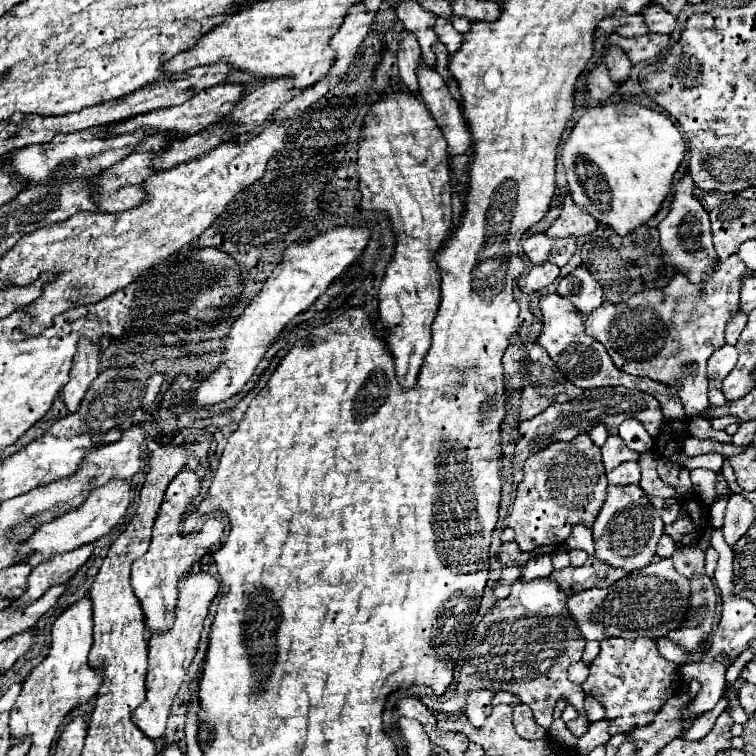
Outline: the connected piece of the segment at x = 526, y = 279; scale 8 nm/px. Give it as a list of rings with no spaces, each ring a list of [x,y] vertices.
[[[550,262],[536,264],[536,266],[532,266],[532,270],[528,274],[518,278],[518,286],[522,292],[536,292],[536,290],[550,286],[558,278],[558,274],[560,274],[560,268]]]

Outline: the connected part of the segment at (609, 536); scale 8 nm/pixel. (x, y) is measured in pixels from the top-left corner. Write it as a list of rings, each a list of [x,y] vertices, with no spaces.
[[[640,484],[608,486],[606,492],[608,492],[606,502],[592,526],[596,558],[610,566],[624,568],[628,572],[646,568],[656,554],[656,544],[664,528],[658,510],[650,506],[648,494],[640,488]]]

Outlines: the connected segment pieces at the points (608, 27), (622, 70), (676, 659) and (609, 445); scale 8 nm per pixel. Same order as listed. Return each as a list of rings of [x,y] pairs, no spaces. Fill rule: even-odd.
[[[614,10],[612,16],[604,18],[598,22],[598,28],[612,34],[620,34],[620,36],[642,36],[648,34],[648,26],[644,22],[642,14],[626,14],[624,10]]]
[[[608,46],[606,56],[604,56],[604,62],[606,62],[606,66],[608,66],[610,76],[612,76],[614,82],[620,84],[620,82],[624,82],[628,78],[632,64],[630,64],[626,52],[620,50],[620,46]]]
[[[668,636],[658,638],[658,640],[656,640],[656,646],[658,646],[658,652],[660,652],[660,656],[662,656],[662,658],[666,658],[666,660],[670,660],[670,662],[678,664],[678,666],[692,662],[692,658],[690,658],[692,654],[690,654],[690,652],[686,652],[680,644],[672,642]]]
[[[610,434],[608,440],[602,446],[602,462],[604,462],[604,468],[606,470],[612,470],[612,468],[616,468],[622,462],[638,460],[638,458],[640,458],[640,454],[634,452],[634,450],[630,450],[622,442],[622,438],[618,434]]]

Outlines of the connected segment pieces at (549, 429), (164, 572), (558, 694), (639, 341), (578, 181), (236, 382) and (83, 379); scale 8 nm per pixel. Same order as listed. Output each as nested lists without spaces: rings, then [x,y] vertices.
[[[594,388],[594,390],[586,390],[586,394],[564,402],[564,404],[550,404],[542,414],[534,416],[532,420],[520,422],[518,426],[518,442],[516,442],[516,456],[514,456],[514,480],[522,480],[522,462],[534,454],[534,450],[540,450],[542,446],[554,442],[556,440],[570,440],[580,432],[586,432],[586,428],[592,428],[596,424],[604,424],[606,428],[618,428],[624,420],[628,418],[636,418],[644,424],[644,428],[648,430],[648,434],[652,438],[656,438],[662,430],[662,410],[660,410],[660,402],[650,396],[650,394],[642,394],[636,390],[626,390],[626,388]]]
[[[182,468],[182,472],[178,472],[174,476],[174,480],[166,488],[164,502],[162,502],[160,512],[154,522],[150,550],[142,558],[134,560],[134,564],[132,564],[132,588],[134,588],[136,598],[142,604],[146,624],[150,630],[168,630],[170,628],[170,622],[174,616],[174,614],[170,614],[170,610],[174,610],[174,602],[178,598],[178,590],[176,590],[178,578],[182,578],[182,574],[188,574],[192,570],[192,566],[196,562],[200,562],[204,552],[208,552],[216,542],[220,542],[224,524],[216,516],[208,516],[204,520],[200,532],[190,532],[190,534],[180,532],[180,524],[184,520],[184,514],[188,512],[188,504],[194,498],[194,494],[198,494],[198,490],[200,490],[200,480],[198,480],[196,472]]]
[[[550,578],[544,580],[532,580],[532,582],[522,582],[516,580],[510,584],[512,592],[508,598],[498,600],[484,616],[482,622],[478,624],[474,638],[470,640],[470,652],[462,660],[460,674],[458,674],[458,686],[456,690],[444,698],[430,698],[430,696],[418,696],[420,702],[424,702],[430,710],[442,710],[442,712],[458,712],[464,706],[464,698],[470,690],[492,690],[500,692],[506,690],[514,696],[518,696],[524,704],[528,704],[534,710],[534,720],[542,728],[550,728],[552,724],[552,712],[558,700],[567,700],[576,710],[578,716],[586,716],[584,710],[584,690],[581,685],[572,684],[566,676],[566,668],[572,662],[578,662],[584,652],[586,640],[574,630],[574,624],[570,622],[570,614],[566,614],[566,594],[558,588],[556,582]]]
[[[736,254],[716,262],[710,276],[698,286],[676,272],[664,290],[640,292],[620,304],[602,302],[594,314],[588,314],[586,334],[606,346],[618,370],[676,386],[688,406],[688,416],[698,416],[708,406],[706,362],[716,348],[724,346],[726,322],[740,310],[738,294],[744,272],[750,270]]]
[[[616,102],[588,108],[566,138],[560,156],[574,202],[614,232],[626,234],[658,212],[686,150],[682,134],[666,114],[638,102]]]
[[[346,226],[324,232],[306,244],[288,246],[280,266],[270,274],[260,294],[246,306],[242,316],[234,322],[224,344],[224,356],[218,370],[200,382],[196,394],[192,396],[192,404],[208,406],[238,394],[244,384],[252,378],[258,362],[264,358],[270,344],[284,332],[288,322],[292,322],[298,314],[306,312],[330,288],[330,284],[354,264],[354,260],[366,248],[368,238],[368,230]]]
[[[82,338],[78,342],[78,352],[74,356],[74,364],[72,364],[72,370],[70,370],[70,380],[62,388],[62,400],[66,402],[66,408],[70,412],[78,410],[80,400],[84,398],[86,390],[90,388],[90,384],[98,376],[98,362],[100,362],[98,344],[94,344],[88,338]]]

